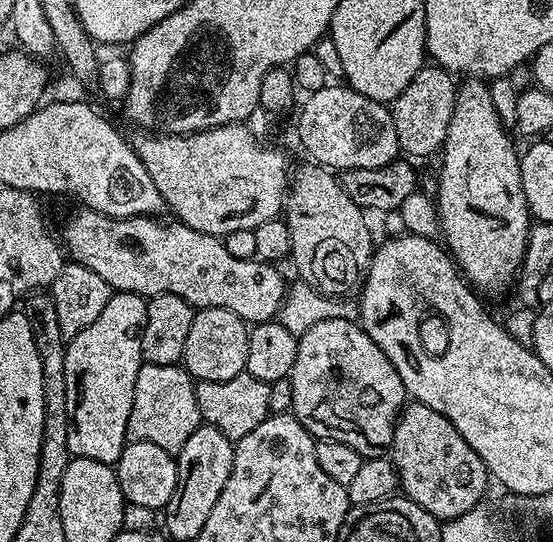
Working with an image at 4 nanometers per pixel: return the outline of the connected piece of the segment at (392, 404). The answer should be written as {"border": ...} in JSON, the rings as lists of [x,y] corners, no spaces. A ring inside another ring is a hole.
{"border":[[[325,319],[298,336],[295,363],[287,379],[293,392],[292,416],[314,439],[326,437],[347,443],[347,447],[355,447],[365,459],[380,457],[392,450],[397,419],[407,404],[403,379],[399,379],[399,371],[395,371],[391,359],[379,351],[371,335],[367,335],[356,320]]]}

